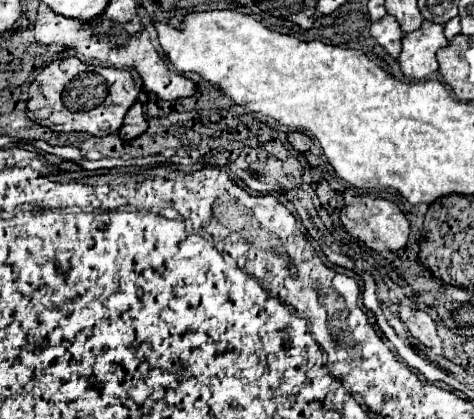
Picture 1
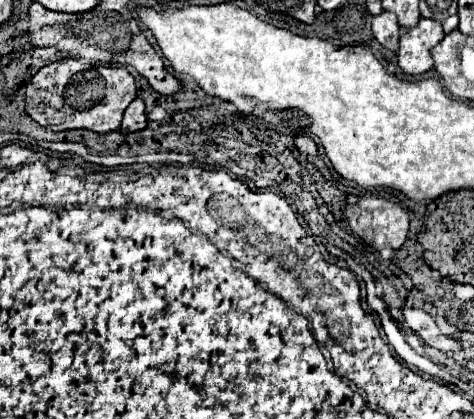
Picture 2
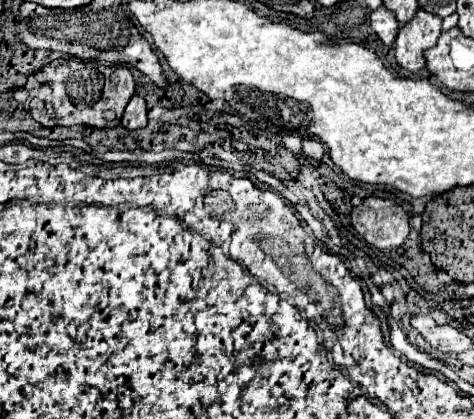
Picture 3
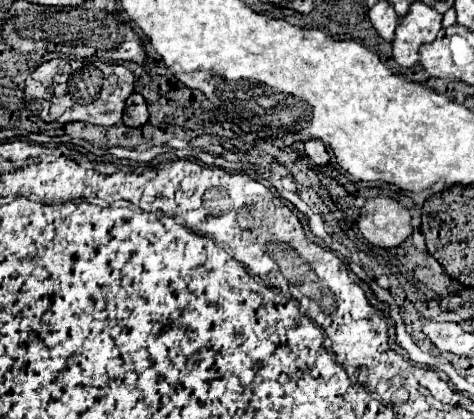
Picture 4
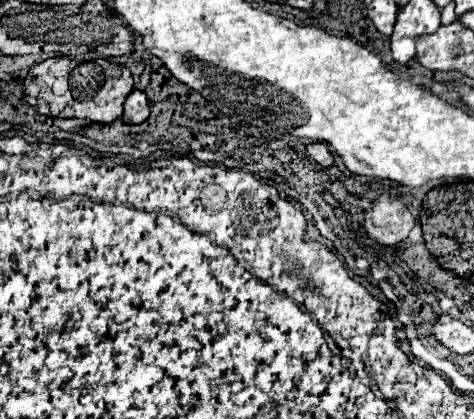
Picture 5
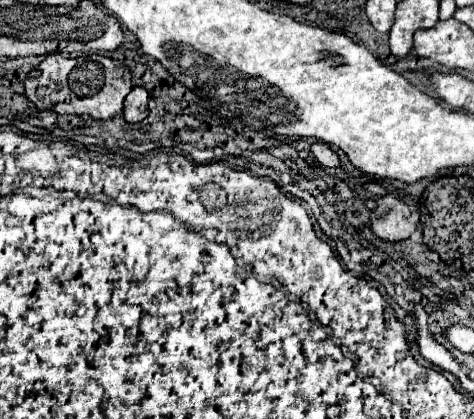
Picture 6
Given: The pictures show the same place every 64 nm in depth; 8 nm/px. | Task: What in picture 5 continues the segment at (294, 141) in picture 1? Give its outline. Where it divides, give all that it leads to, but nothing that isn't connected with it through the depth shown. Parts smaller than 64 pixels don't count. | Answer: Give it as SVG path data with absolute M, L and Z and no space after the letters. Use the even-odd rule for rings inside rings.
M314 142L314 144L308 144L306 148L308 148L308 154L310 154L320 166L332 166L332 164L334 164L334 156L332 156L332 152L328 150L326 144Z

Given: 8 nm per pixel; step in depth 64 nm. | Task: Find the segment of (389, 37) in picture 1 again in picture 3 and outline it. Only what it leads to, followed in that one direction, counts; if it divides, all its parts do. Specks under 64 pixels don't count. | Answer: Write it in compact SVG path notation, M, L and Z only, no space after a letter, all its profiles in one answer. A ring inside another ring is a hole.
M378 8L370 14L370 24L374 28L374 32L378 34L378 38L386 44L386 46L392 46L394 40L396 40L396 34L398 34L398 20L394 16L394 12L388 12L388 8Z

